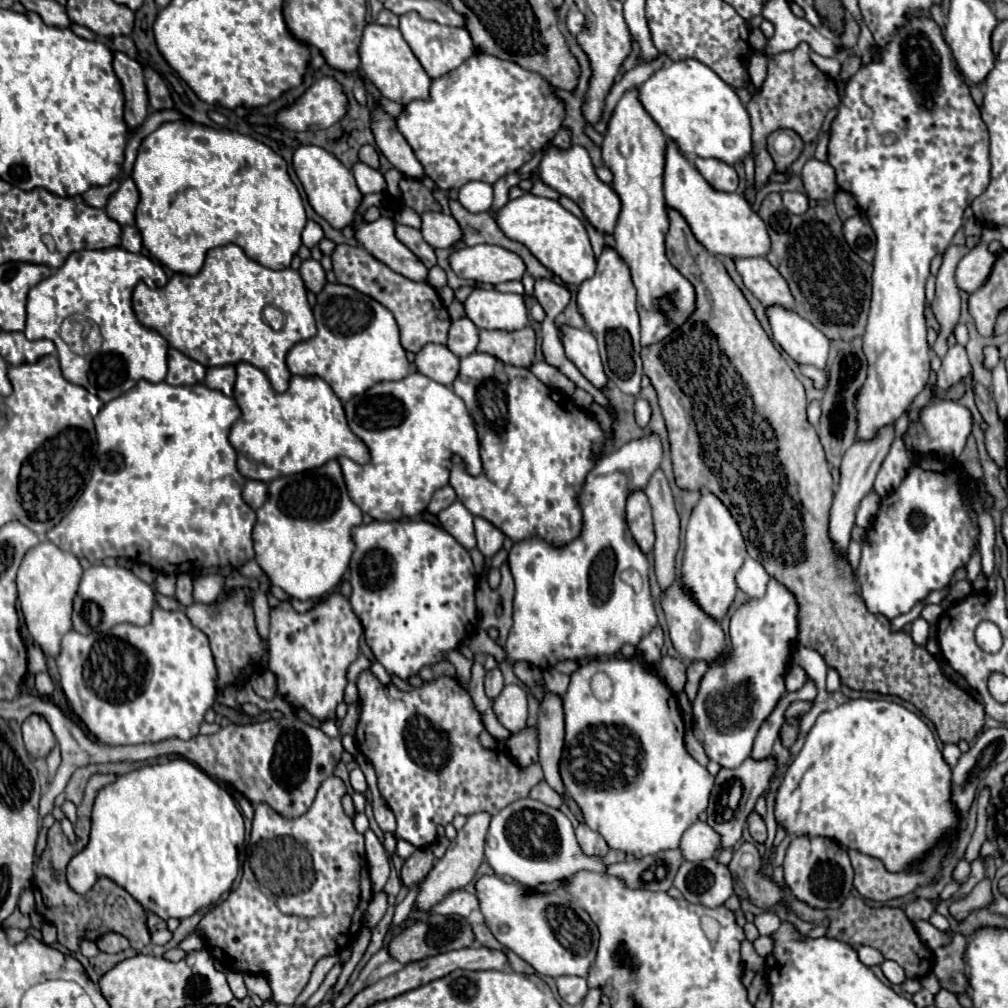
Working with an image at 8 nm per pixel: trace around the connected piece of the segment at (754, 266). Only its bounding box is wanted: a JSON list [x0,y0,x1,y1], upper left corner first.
[736,259,794,309]

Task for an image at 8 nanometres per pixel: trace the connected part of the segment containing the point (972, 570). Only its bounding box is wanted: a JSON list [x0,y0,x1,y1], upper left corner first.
[966,553,980,583]

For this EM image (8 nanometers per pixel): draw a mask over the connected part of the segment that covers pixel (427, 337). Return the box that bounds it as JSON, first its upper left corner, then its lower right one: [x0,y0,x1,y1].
[332,245,450,353]

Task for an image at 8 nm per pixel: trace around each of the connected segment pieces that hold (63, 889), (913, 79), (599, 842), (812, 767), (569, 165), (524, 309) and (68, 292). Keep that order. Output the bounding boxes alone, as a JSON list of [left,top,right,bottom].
[[34,773,150,951],[828,17,990,439],[576,823,608,857],[774,699,960,873],[538,145,620,235],[464,289,532,331],[26,247,168,403]]

